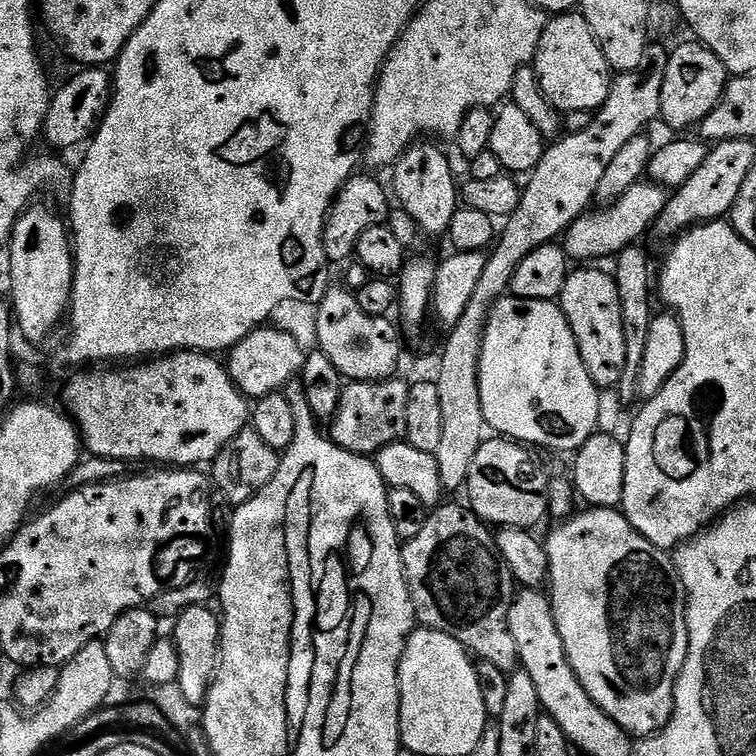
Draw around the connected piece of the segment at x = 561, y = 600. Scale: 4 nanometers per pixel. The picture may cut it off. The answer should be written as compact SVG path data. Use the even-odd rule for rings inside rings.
M584 510L577 511L567 517L552 533L546 536L546 547L548 549L548 579L552 584L550 599L552 602L552 613L554 622L558 626L558 634L562 634L562 646L566 646L566 658L586 694L594 698L596 705L601 708L618 726L622 726L625 732L636 738L647 738L656 732L661 732L670 722L674 710L674 690L676 689L676 675L682 670L688 653L688 597L684 594L684 587L680 576L676 573L675 559L665 549L654 546L630 522L624 517L620 510Z

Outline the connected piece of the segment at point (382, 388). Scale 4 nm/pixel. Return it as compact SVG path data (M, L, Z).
M400 379L345 383L340 405L330 421L330 438L339 448L372 458L386 446L404 440L410 384Z

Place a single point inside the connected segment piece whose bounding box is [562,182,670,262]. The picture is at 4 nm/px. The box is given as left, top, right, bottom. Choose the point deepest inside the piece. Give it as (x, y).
(612, 228)

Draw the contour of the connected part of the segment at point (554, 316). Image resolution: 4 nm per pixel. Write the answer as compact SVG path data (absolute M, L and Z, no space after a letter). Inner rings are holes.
M507 295L500 299L492 308L488 316L484 341L482 342L482 354L480 355L480 393L482 394L482 414L484 423L493 433L509 440L515 440L525 446L537 444L540 448L553 448L556 452L568 452L574 454L587 442L591 436L595 436L598 429L598 402L601 389L597 388L590 374L586 374L586 366L582 366L582 354L578 354L578 346L574 342L574 330L570 330L570 322L566 322L566 314L560 309L559 303L551 300L527 300L514 295Z

